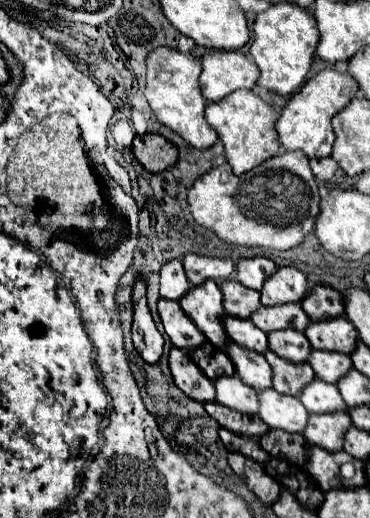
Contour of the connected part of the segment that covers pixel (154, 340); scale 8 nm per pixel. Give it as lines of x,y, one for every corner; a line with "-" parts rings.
136,281
134,285
134,323
132,323
132,339
134,347
146,363
156,365
162,357
164,339
158,333
152,315
146,305
146,285

